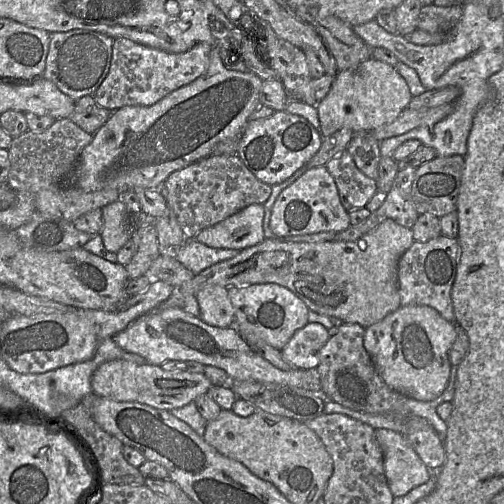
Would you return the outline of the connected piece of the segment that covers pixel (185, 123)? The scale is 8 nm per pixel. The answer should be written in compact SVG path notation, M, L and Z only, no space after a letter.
M218 46L212 47L210 53L210 63L206 72L200 77L196 78L191 83L182 86L171 93L167 94L157 102L149 106L124 106L111 112L107 121L93 134L92 141L82 150L81 155L77 161L73 174L70 178L75 186L87 192L95 192L104 189L115 189L120 193L126 190L132 190L136 187L141 188L158 188L162 186L167 177L174 171L187 167L188 165L213 155L213 149L224 141L232 138L240 137L250 115L258 108L260 103L259 96L262 88L263 80L253 72L241 72L237 70L228 69L220 56L220 49Z

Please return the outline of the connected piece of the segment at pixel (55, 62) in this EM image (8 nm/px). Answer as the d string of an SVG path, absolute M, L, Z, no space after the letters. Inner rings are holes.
M87 29L50 33L42 77L53 82L75 102L83 96L93 96L108 73L113 40L114 38L108 35Z

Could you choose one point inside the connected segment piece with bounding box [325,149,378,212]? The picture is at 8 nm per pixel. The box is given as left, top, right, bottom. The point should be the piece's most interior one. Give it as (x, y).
(355, 189)

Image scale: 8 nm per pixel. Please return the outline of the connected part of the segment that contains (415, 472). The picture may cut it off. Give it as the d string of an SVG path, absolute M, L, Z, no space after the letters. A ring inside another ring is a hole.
M386 428L375 429L375 432L383 452L387 483L394 497L407 494L431 478L431 470L403 434Z

